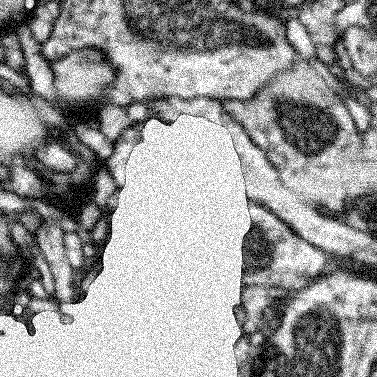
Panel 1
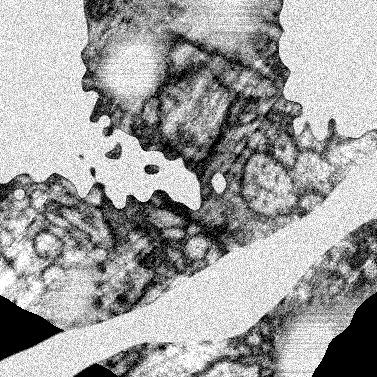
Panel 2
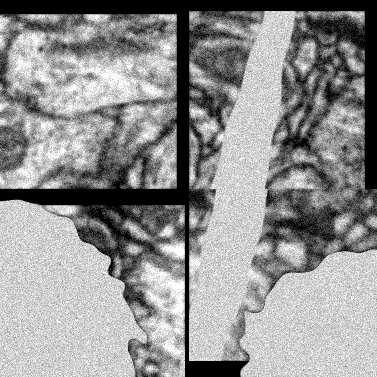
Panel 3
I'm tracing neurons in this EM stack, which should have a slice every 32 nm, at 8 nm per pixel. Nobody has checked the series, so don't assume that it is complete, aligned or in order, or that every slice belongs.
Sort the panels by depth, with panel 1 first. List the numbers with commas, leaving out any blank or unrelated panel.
1, 3, 2

